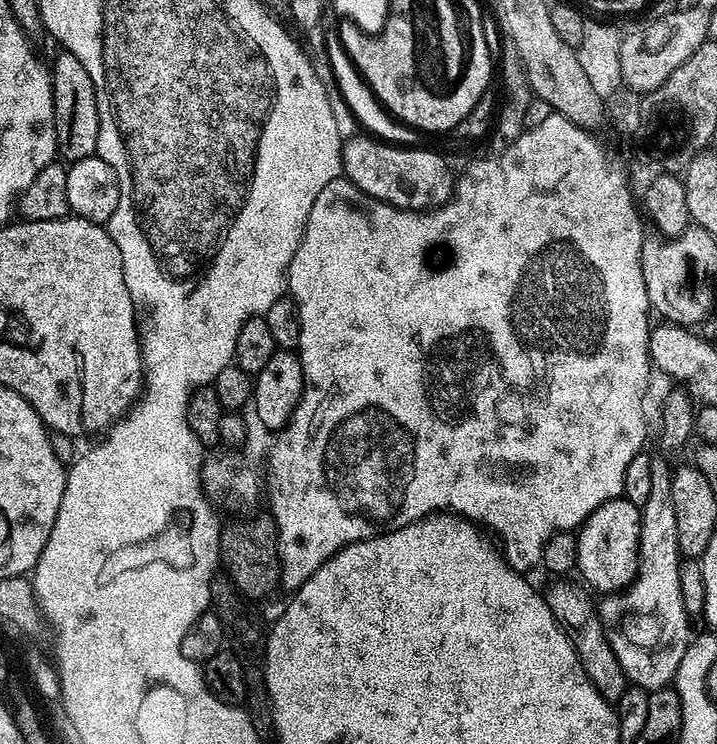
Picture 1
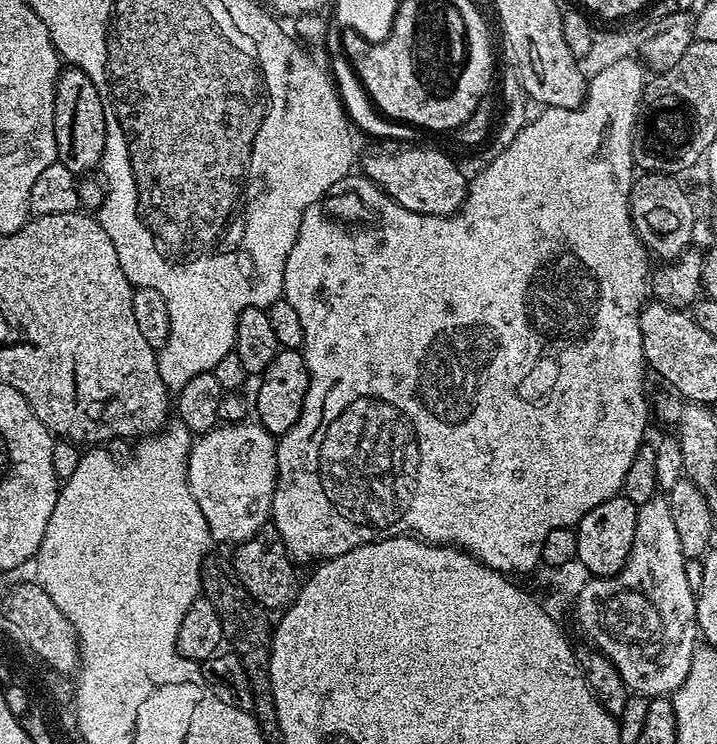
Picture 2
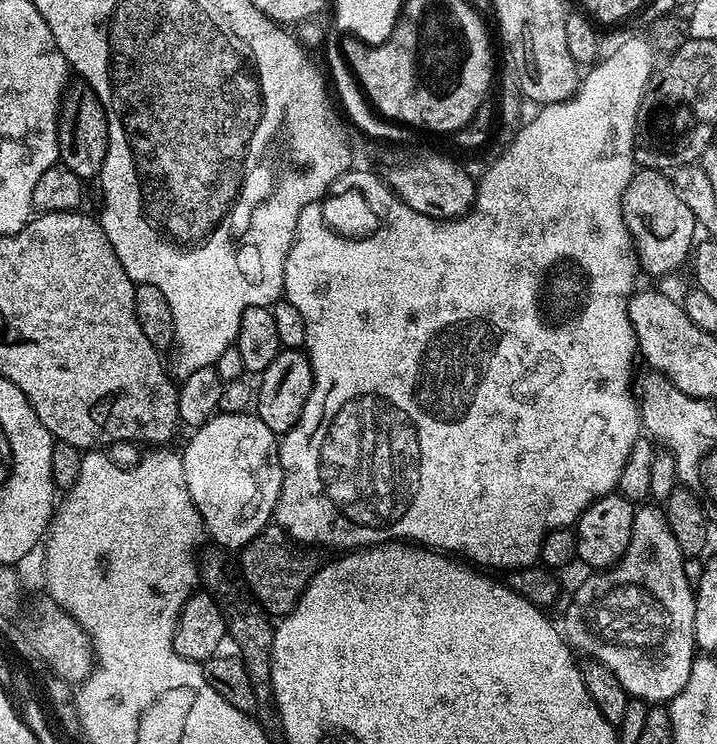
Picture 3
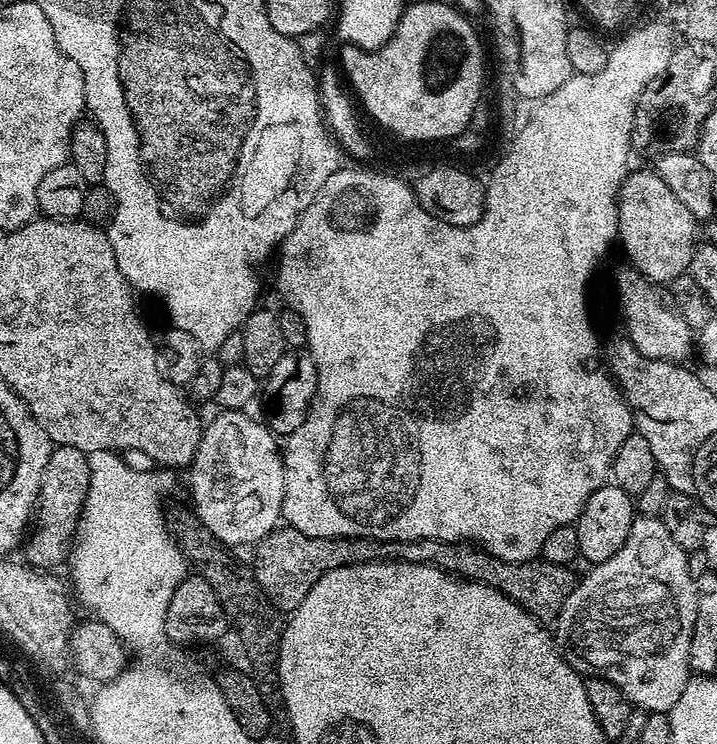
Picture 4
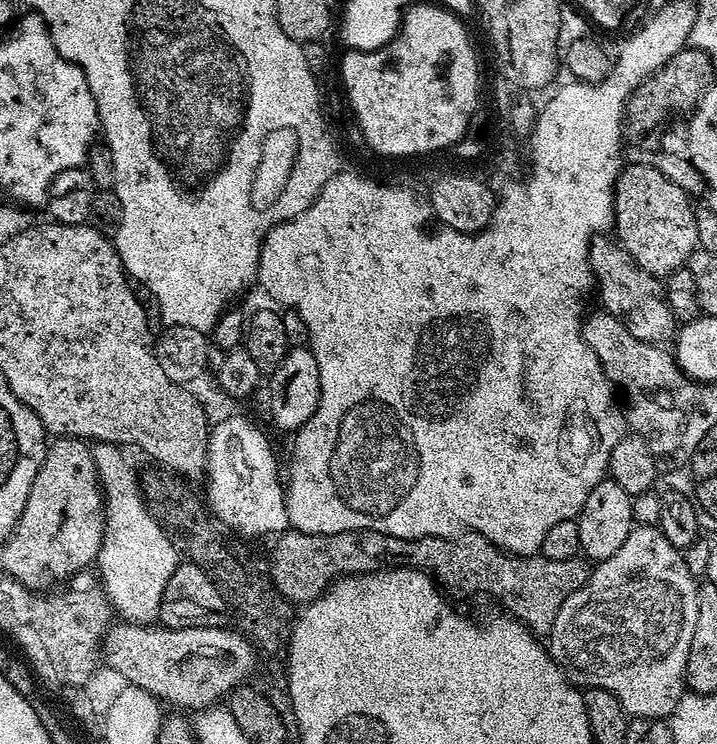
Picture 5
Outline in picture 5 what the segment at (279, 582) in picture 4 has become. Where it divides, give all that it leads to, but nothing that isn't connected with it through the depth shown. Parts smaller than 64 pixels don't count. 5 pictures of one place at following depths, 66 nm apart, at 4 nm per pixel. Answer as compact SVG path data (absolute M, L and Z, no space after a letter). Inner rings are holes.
M287 530L279 533L275 540L272 561L266 572L272 579L272 587L293 605L326 591L332 581L342 576L380 572L384 568L416 568L419 572L428 573L449 597L472 596L481 592L492 600L500 600L504 607L501 609L507 615L537 634L551 633L554 618L558 618L558 610L562 610L562 602L587 582L590 571L589 561L584 558L554 562L539 554L509 556L477 532L407 540L374 530L329 536Z

